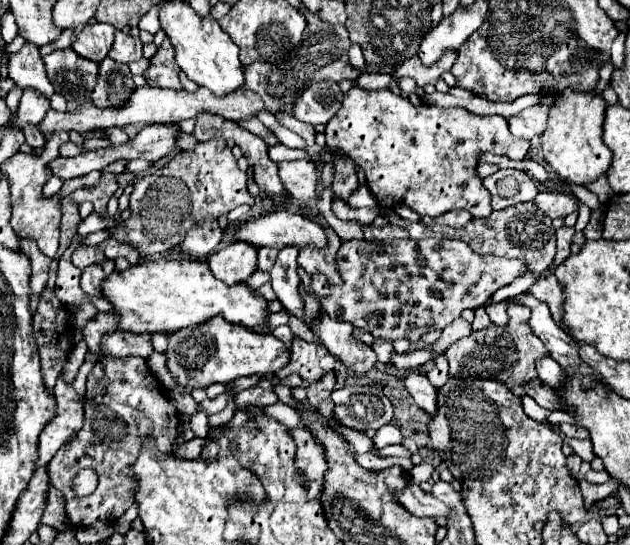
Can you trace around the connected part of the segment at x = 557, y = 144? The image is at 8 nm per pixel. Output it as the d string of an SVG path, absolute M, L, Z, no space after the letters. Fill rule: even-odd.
M564 89L554 99L554 109L550 109L548 125L542 133L542 155L546 163L570 183L592 183L610 169L612 153L602 141L604 111L606 103L596 91L578 93L572 89Z

